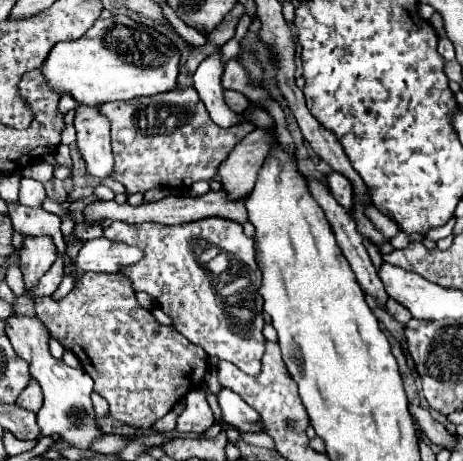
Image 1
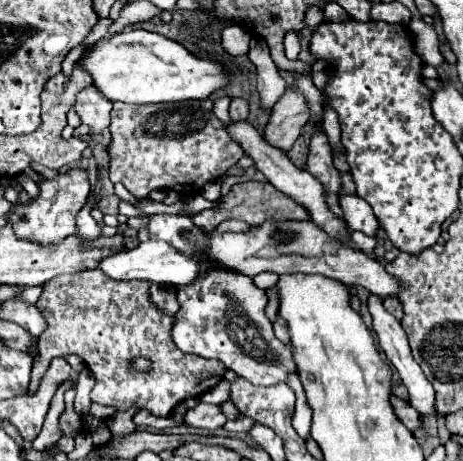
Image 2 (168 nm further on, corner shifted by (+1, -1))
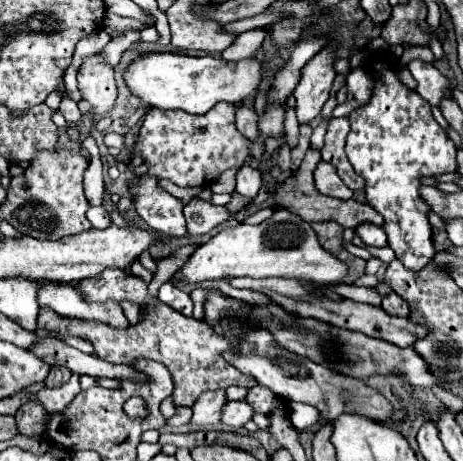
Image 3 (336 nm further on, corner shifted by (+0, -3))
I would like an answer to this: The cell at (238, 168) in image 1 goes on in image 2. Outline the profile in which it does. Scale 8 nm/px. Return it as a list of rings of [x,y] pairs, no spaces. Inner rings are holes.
[[[289,82],[285,94],[273,108],[271,120],[265,128],[265,140],[287,152],[309,124],[309,118],[311,110],[307,108],[307,98]]]

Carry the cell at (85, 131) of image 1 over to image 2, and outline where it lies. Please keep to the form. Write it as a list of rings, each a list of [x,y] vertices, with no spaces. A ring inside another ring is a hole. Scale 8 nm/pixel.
[[[87,86],[77,94],[75,110],[83,124],[91,126],[91,132],[99,132],[109,126],[111,122],[111,106],[113,102],[107,100],[95,86]]]

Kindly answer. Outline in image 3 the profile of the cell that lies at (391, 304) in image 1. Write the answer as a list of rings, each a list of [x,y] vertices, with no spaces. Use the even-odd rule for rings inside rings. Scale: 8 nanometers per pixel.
[[[390,292],[388,296],[382,298],[382,308],[386,312],[390,312],[392,316],[408,316],[408,312],[410,312],[406,300],[402,300],[396,292]]]

